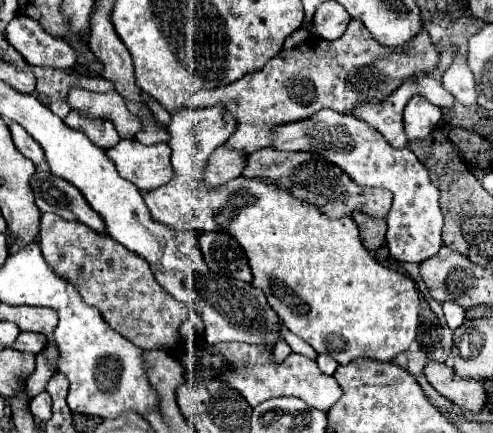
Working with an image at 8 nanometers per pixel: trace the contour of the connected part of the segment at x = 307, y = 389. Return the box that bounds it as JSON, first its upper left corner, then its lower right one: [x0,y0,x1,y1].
[190,340,342,412]

